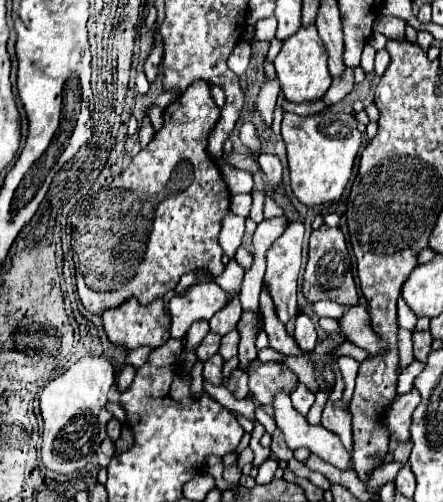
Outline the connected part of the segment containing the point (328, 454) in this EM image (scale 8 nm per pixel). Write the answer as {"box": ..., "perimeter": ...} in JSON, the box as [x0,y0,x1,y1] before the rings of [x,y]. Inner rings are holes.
{"box":[274,394,350,470],"perimeter":[[[278,394],[274,398],[274,420],[284,432],[284,440],[290,450],[306,446],[338,470],[350,468],[350,452],[342,446],[340,438],[322,426],[310,426],[306,418],[294,410],[290,396]]]}

